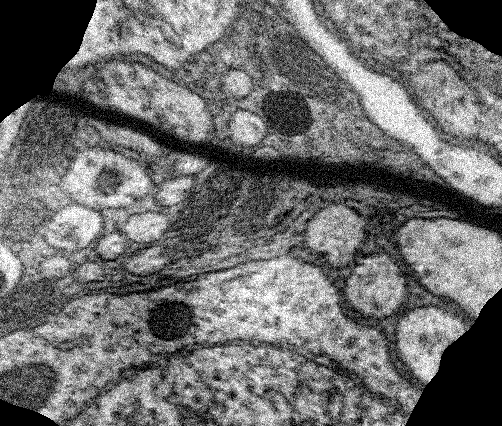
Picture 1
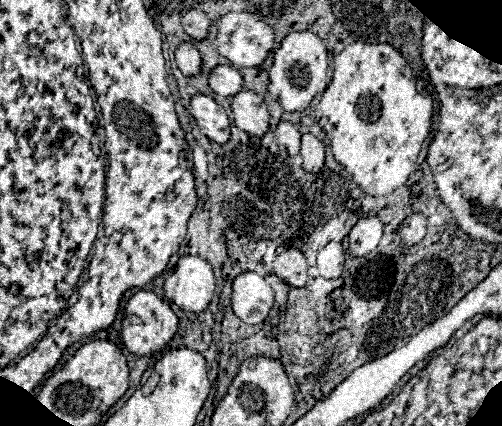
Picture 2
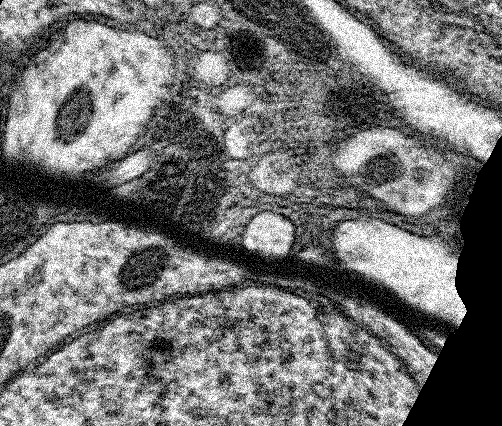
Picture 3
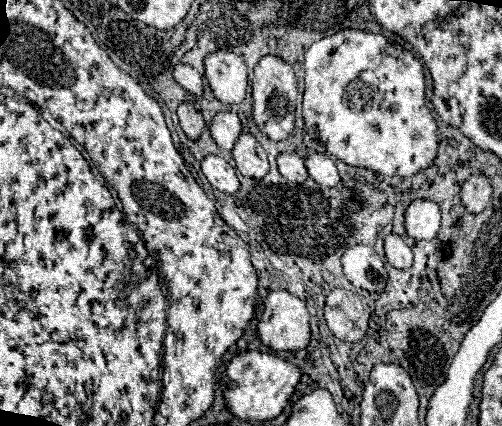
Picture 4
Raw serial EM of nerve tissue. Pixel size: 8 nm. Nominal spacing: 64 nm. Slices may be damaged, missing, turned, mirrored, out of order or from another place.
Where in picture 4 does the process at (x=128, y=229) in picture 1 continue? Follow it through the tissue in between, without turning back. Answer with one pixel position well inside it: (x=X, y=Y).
(x=252, y=162)

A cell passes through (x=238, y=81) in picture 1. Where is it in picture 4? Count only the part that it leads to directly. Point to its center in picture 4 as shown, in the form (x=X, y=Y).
(x=478, y=194)

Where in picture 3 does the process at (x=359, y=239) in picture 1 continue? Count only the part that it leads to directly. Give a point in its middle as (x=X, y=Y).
(x=268, y=235)

